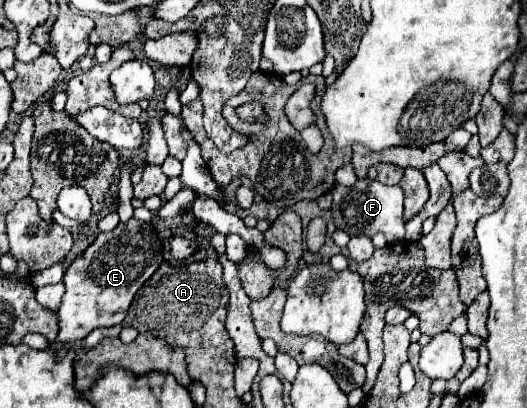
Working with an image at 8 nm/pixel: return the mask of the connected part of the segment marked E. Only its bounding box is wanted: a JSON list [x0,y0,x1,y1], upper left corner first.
[58,217,162,341]

